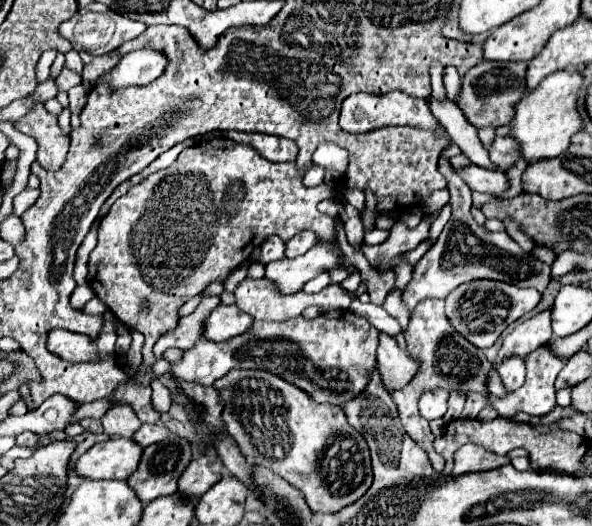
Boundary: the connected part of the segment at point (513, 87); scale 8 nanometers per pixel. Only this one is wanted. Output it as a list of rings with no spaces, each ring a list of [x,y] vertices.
[[[483,60],[463,76],[463,88],[457,98],[459,108],[477,128],[499,128],[515,118],[515,104],[527,94],[525,62],[491,62]]]

